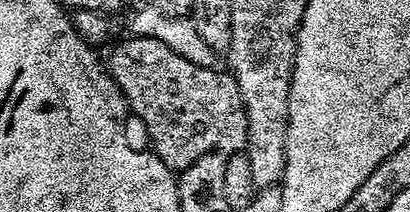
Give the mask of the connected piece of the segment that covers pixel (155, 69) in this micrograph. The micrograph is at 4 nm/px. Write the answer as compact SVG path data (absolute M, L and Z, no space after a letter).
M128 36L127 41L120 40L111 58L107 61L105 76L115 90L115 101L123 104L127 113L132 113L139 120L139 129L143 132L146 152L150 153L159 166L168 171L182 168L199 153L212 144L214 137L219 141L238 142L241 137L242 117L239 103L230 88L227 89L202 65L189 63L161 43L161 39L152 37Z

